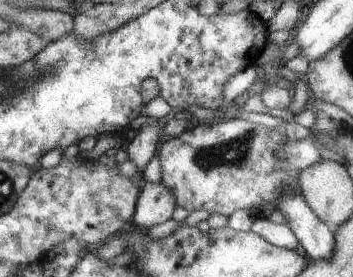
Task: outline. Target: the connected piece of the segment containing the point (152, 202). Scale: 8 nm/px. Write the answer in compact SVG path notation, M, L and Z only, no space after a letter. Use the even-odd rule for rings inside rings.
M145 183L136 206L133 225L137 228L151 230L157 224L163 224L173 218L177 208L177 196L165 184Z

